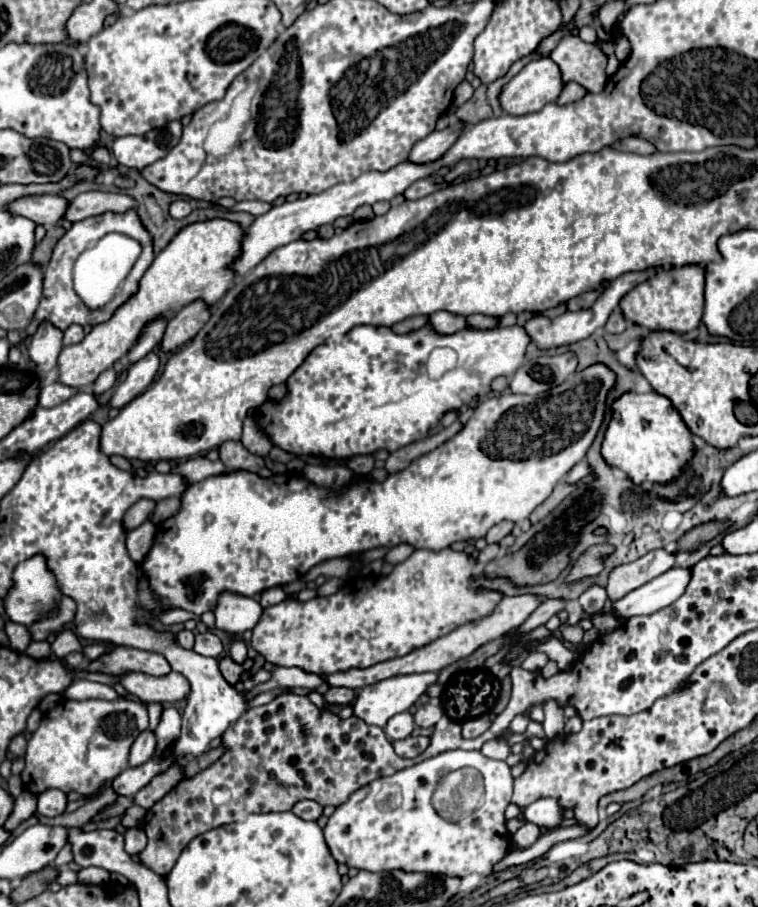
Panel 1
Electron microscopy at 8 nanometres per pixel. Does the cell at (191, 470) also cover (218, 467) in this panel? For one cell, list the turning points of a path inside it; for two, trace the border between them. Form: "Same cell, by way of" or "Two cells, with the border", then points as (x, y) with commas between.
Same cell, by way of (204, 469)

